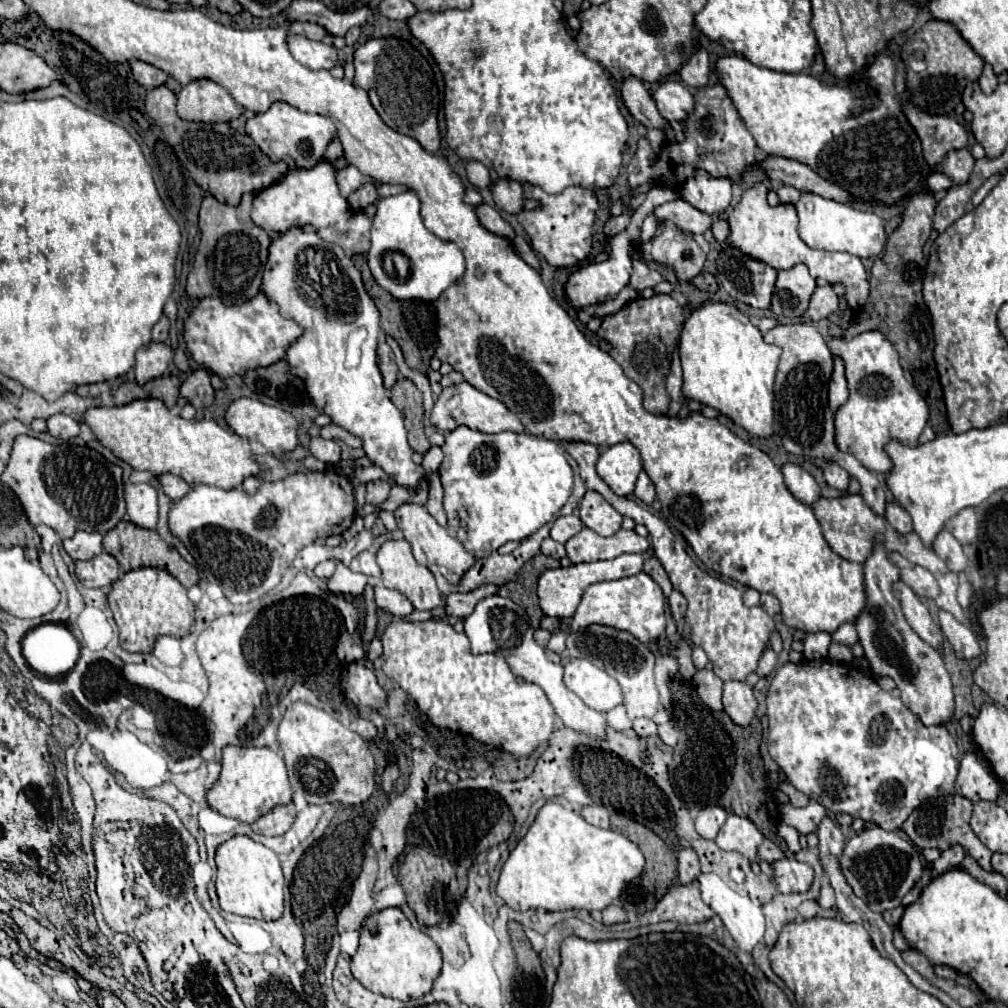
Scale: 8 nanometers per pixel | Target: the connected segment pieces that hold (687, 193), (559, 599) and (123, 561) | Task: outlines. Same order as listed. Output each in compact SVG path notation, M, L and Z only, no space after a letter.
M696 170L682 188L682 198L688 200L694 208L700 208L708 214L722 214L732 198L730 178L714 178L704 170Z
M620 554L612 560L600 560L600 562L588 562L588 564L572 564L568 568L556 568L546 570L540 576L540 608L546 616L554 618L570 618L572 612L576 612L576 604L580 604L580 596L588 584L602 582L602 580L618 580L624 576L634 576L636 572L642 572L644 558L642 554Z
M122 520L116 528L112 528L112 532L106 532L104 534L104 540L102 540L102 548L104 552L112 554L118 564L120 564L120 570L122 572L128 572L128 570L134 570L134 568L142 568L142 566L154 566L154 568L164 568L168 570L172 576L176 576L186 588L190 588L192 584L198 584L198 572L192 564L188 564L176 548L172 548L170 544L166 544L156 530L146 530L146 528L140 528L128 520Z

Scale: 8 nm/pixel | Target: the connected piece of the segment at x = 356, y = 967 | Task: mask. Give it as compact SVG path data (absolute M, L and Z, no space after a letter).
M386 908L366 918L360 932L360 946L352 956L350 968L368 990L406 1002L432 990L442 968L442 956L432 938L422 930L416 930L400 908Z

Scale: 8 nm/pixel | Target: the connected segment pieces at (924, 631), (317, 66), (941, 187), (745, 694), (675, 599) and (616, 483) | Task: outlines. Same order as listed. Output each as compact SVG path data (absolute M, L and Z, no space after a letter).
M896 582L894 584L894 596L900 600L902 604L902 612L906 616L906 622L912 626L912 630L928 644L932 644L932 648L942 650L942 634L938 630L938 626L934 624L928 608L920 602L920 598L904 584L904 582Z
M288 36L288 46L292 56L310 70L330 70L338 64L336 48L324 42L314 42L304 36Z
M932 172L932 174L928 176L928 180L926 180L926 188L928 188L928 192L932 192L932 194L940 194L940 192L952 188L952 180L950 180L948 176L944 176L942 172Z
M734 680L724 682L722 702L724 702L724 712L738 726L748 726L756 714L756 708L758 708L752 688L746 682L734 682Z
M674 590L672 594L670 594L670 598L668 598L668 602L670 602L670 610L672 610L672 616L674 616L674 620L676 622L680 622L682 618L684 618L684 612L686 612L686 598L678 592L678 590Z
M630 442L614 444L600 454L596 470L618 496L630 496L642 470L640 452Z

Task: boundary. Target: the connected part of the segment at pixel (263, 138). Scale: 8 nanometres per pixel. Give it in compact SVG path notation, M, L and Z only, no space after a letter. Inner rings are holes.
M274 102L266 112L246 122L246 134L272 160L284 160L290 168L312 168L322 160L326 144L336 136L336 128L326 116L306 114L286 102Z

